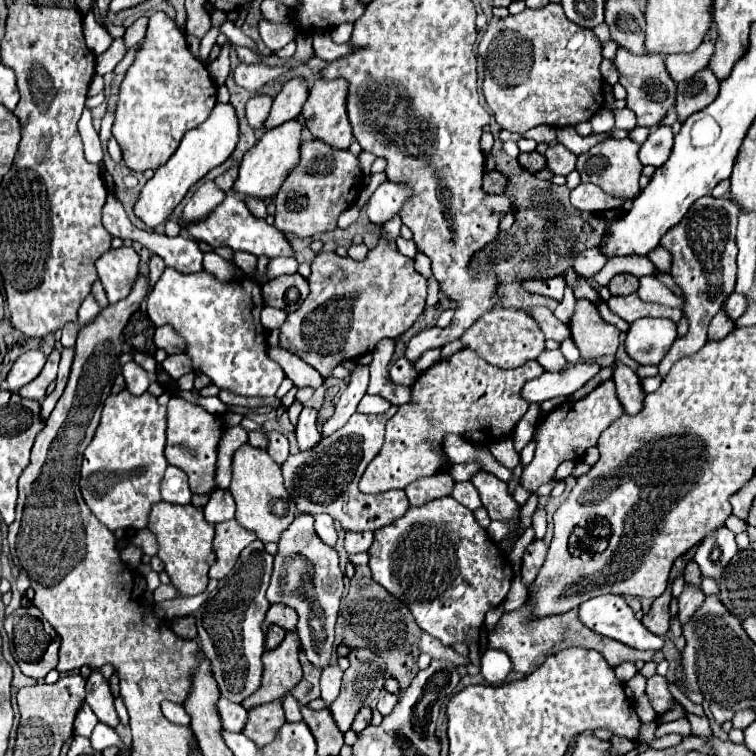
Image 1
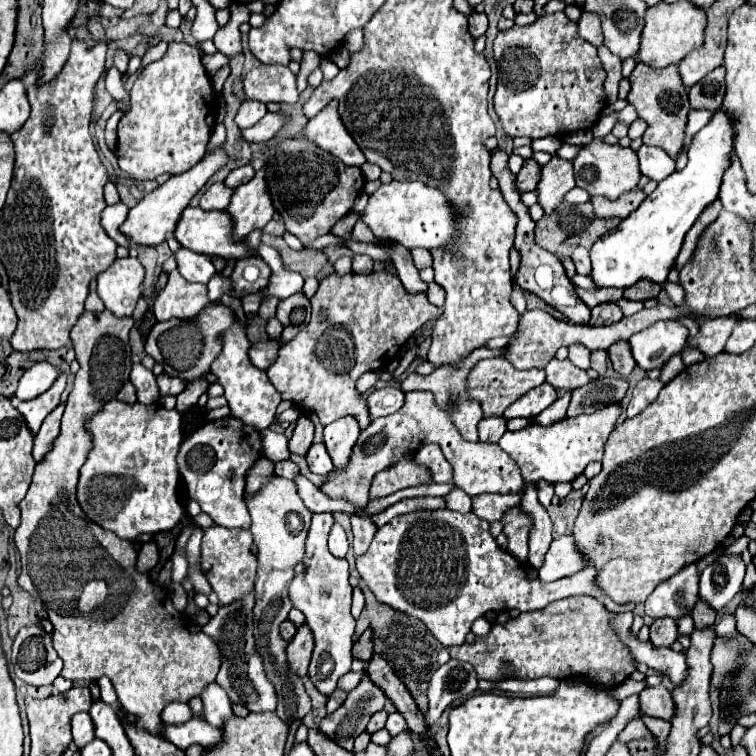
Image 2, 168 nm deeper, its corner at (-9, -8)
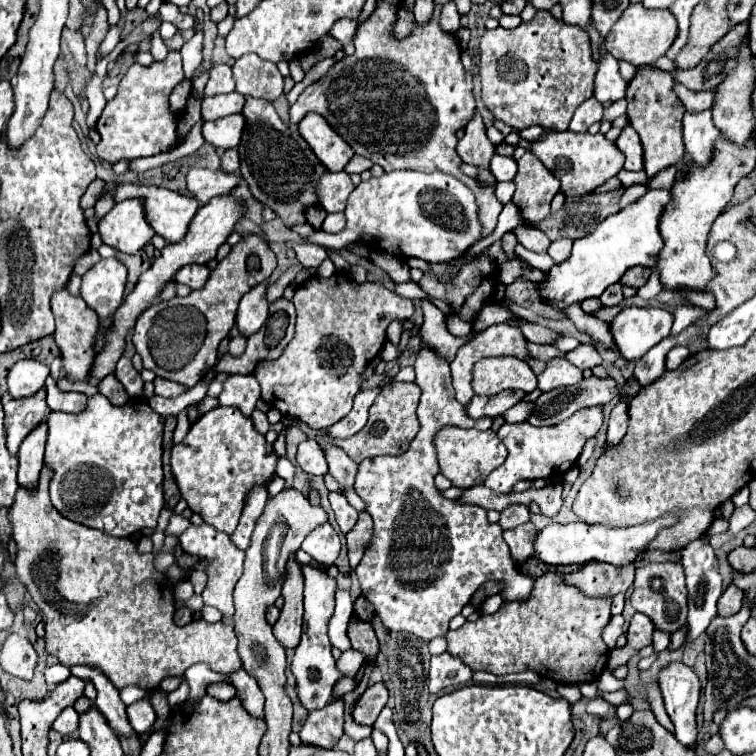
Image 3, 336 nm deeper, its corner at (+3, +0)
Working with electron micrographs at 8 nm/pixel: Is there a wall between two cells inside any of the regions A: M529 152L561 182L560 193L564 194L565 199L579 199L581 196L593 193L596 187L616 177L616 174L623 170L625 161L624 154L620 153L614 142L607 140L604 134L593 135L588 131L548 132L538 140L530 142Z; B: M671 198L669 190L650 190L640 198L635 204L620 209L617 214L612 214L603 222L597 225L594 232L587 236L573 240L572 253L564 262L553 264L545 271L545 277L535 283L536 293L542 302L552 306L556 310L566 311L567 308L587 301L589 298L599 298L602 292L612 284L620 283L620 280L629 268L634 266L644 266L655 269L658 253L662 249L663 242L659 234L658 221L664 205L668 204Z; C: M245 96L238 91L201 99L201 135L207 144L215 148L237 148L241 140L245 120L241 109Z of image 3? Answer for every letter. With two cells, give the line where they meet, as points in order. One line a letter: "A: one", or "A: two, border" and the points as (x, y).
A: one
B: one
C: two, border (240, 113), (232, 113), (218, 119), (203, 121)

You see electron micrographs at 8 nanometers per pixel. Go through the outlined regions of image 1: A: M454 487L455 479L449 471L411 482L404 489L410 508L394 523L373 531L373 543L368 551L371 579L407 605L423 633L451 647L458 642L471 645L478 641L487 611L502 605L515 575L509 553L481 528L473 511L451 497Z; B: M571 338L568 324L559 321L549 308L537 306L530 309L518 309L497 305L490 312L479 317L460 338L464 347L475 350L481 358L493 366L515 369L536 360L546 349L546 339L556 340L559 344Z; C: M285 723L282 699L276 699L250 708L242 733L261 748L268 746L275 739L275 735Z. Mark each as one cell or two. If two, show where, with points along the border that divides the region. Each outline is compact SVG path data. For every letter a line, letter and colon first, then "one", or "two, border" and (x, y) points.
A: two, border (450, 497), (433, 498), (422, 504), (410, 505)
B: two, border (530, 309), (530, 315), (546, 338)
C: one

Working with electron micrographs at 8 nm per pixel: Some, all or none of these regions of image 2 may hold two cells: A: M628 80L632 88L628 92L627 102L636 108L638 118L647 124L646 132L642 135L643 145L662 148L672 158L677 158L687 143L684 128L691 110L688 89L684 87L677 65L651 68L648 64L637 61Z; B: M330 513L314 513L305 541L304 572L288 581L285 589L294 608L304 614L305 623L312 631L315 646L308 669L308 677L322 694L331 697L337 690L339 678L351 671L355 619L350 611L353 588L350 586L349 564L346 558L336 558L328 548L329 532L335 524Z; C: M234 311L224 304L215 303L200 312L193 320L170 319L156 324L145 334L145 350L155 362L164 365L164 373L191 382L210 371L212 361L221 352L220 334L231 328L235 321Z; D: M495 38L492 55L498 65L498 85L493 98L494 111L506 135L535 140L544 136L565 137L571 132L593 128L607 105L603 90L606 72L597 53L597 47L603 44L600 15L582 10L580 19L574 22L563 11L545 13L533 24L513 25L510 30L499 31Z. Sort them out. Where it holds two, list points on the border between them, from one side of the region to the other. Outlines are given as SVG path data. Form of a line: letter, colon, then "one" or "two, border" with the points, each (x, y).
A: one
B: one
C: one
D: two, border (577, 22), (577, 33), (596, 47)

